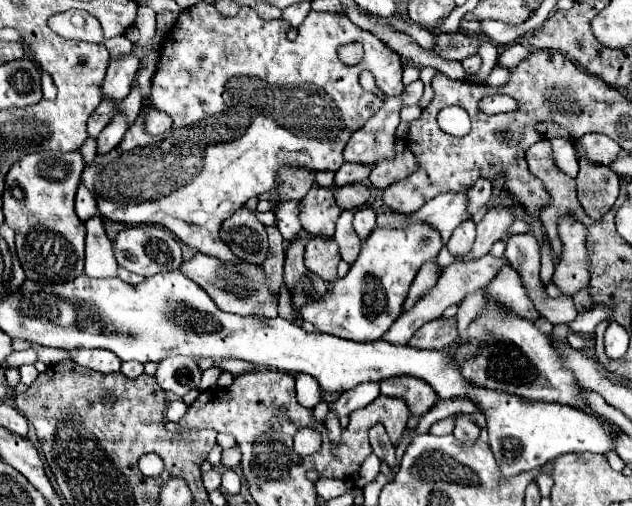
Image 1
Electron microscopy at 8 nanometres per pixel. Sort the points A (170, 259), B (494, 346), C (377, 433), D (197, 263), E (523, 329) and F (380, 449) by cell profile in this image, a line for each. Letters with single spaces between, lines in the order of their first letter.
A
B E
C F
D

